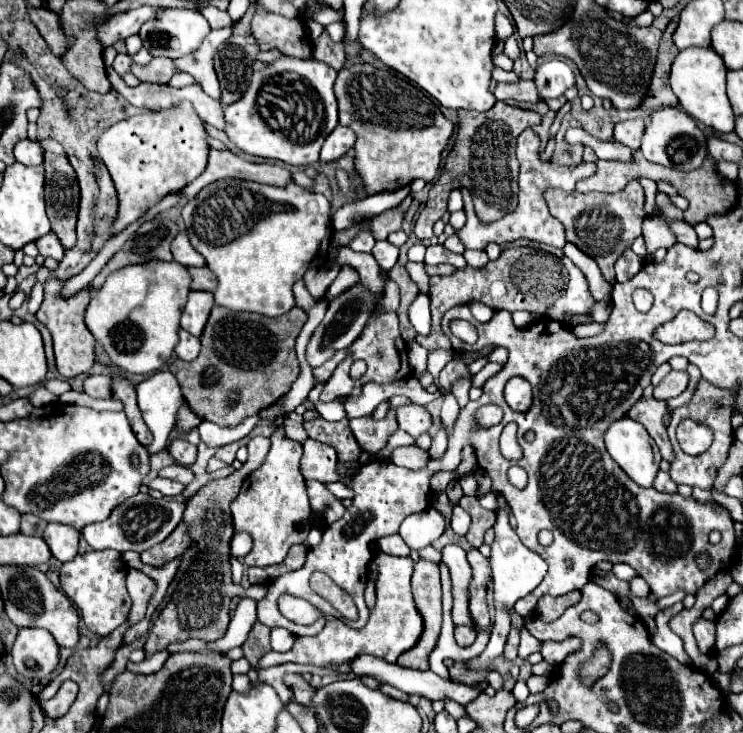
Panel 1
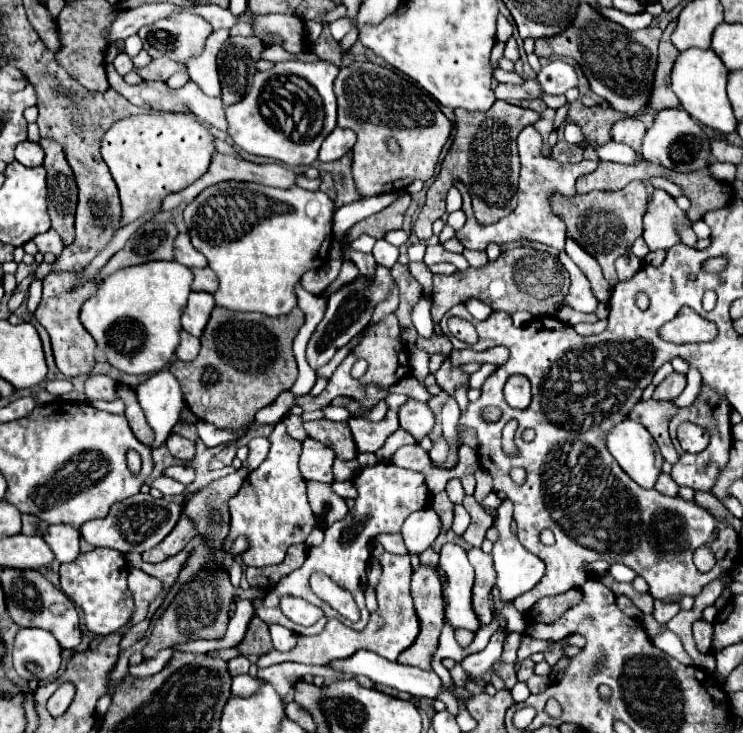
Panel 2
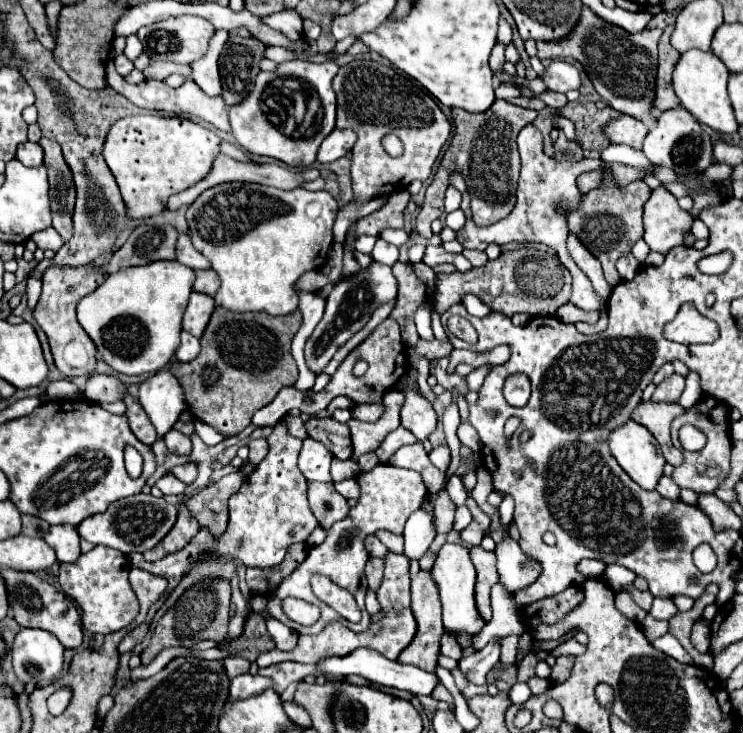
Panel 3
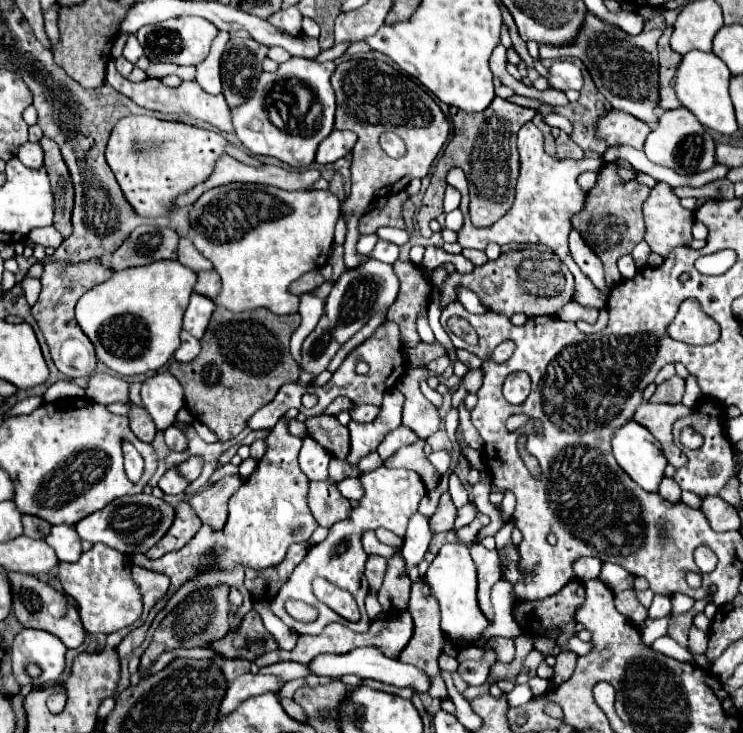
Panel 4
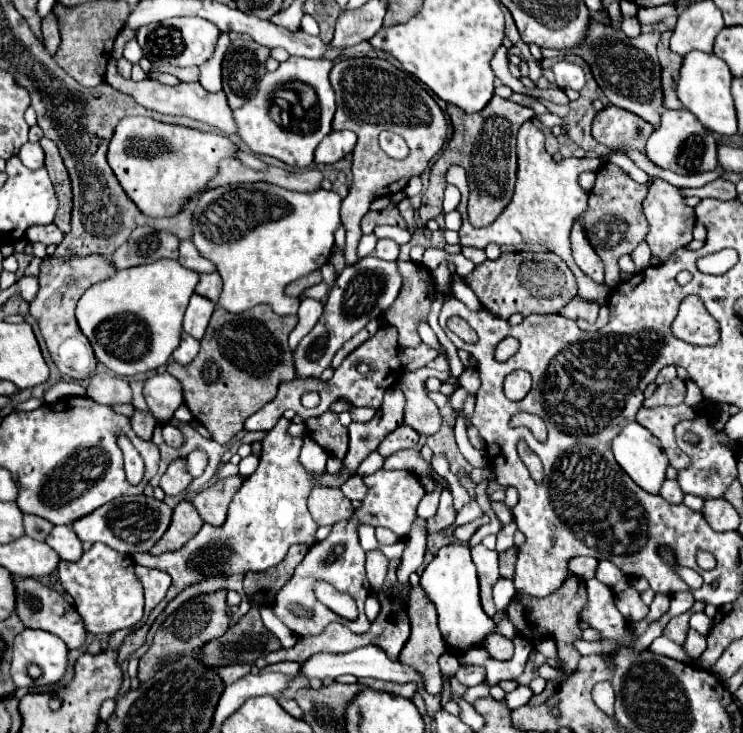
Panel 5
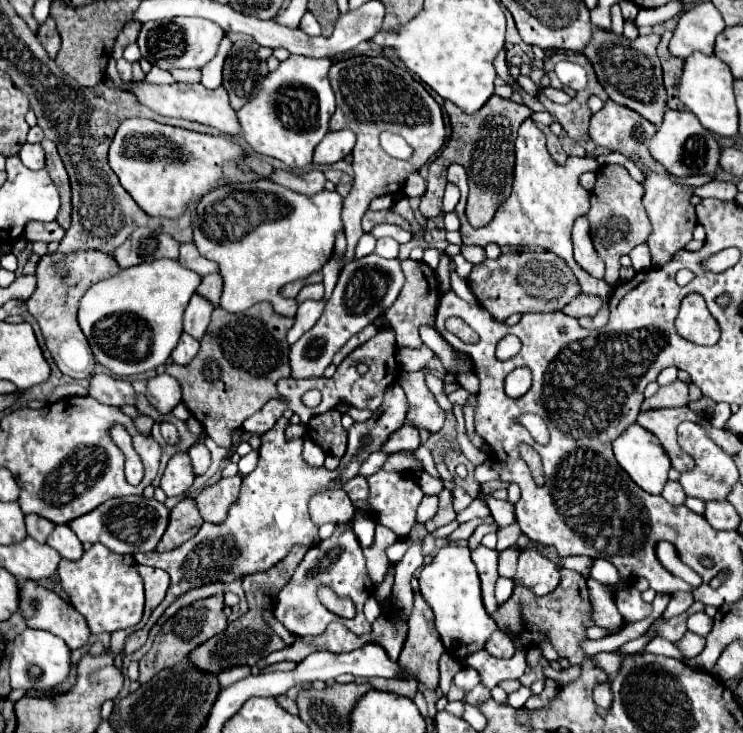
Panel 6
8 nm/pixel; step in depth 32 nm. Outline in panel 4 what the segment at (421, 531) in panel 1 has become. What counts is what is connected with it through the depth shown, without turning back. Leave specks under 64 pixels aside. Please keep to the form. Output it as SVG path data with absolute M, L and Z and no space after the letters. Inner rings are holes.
M416 512L408 524L408 530L404 536L404 548L402 548L402 556L406 562L406 568L404 568L406 574L422 562L422 558L428 550L430 538L432 538L432 532L428 526L428 518Z

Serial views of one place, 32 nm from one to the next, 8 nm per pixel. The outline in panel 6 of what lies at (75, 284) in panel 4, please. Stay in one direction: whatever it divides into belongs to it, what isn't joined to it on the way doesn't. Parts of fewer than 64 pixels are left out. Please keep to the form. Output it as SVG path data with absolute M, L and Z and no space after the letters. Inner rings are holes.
M96 250L70 252L70 254L46 252L40 258L40 262L36 266L36 290L26 300L26 304L28 304L28 312L38 320L40 330L46 340L46 346L62 374L66 374L70 378L90 378L92 376L96 362L94 362L92 350L88 346L88 340L82 334L78 320L76 320L78 304L80 304L84 292L92 284L96 284L104 278L116 276L120 270L122 268L116 266L116 260L112 254L96 252Z

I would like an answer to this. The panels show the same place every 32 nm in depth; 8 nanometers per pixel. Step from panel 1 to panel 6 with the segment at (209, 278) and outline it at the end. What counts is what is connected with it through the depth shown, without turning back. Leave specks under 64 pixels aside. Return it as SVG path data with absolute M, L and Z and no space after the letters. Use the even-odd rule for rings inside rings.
M210 274L202 278L200 288L196 290L200 296L208 298L214 306L218 306L218 300L222 296L222 276L220 274Z

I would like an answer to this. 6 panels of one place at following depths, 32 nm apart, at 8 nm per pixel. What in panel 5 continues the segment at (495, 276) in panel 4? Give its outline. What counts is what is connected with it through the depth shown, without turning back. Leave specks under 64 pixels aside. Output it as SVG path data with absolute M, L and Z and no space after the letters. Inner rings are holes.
M510 252L498 260L486 260L470 272L464 282L474 290L482 306L494 316L508 318L516 312L552 314L560 312L576 296L576 278L570 268L552 252Z

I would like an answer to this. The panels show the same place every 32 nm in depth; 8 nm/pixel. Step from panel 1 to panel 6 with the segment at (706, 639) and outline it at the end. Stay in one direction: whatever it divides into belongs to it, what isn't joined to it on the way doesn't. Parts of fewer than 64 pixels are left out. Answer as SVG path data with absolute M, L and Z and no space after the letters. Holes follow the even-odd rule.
M686 632L684 640L678 640L678 650L682 652L684 658L696 656L698 652L702 652L702 648L704 648L704 638L694 632Z

